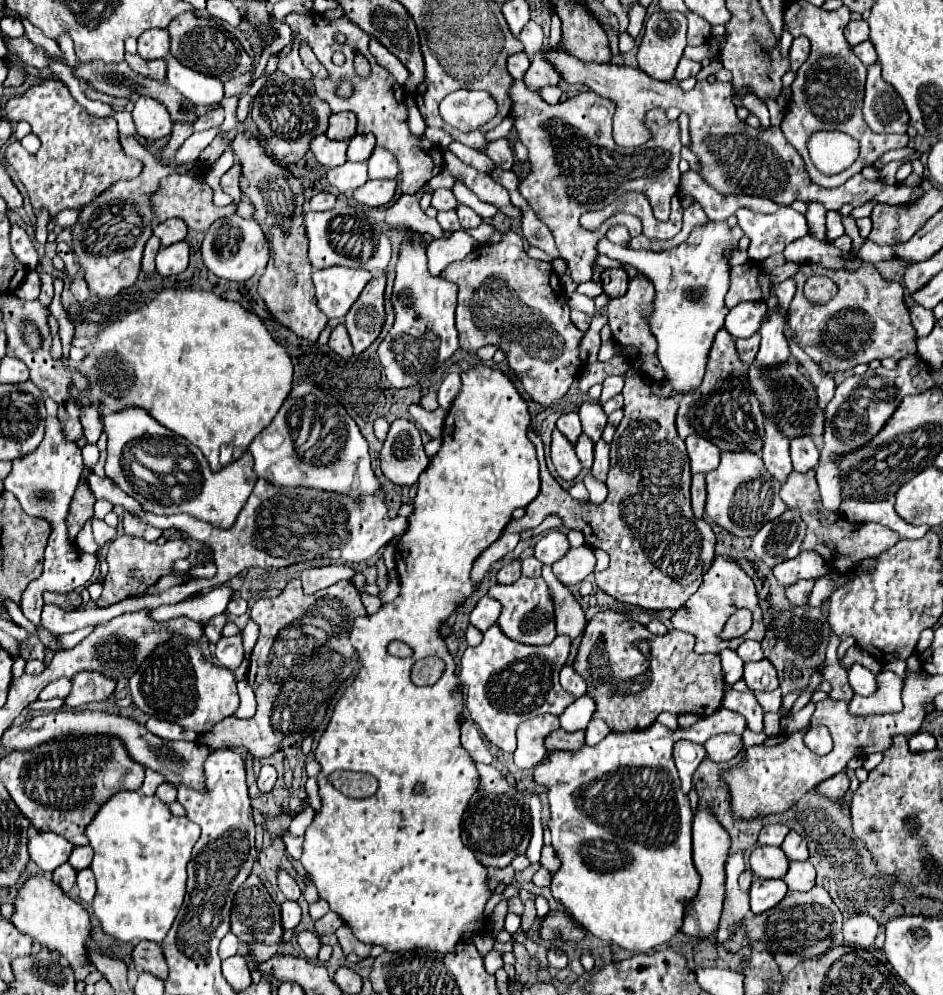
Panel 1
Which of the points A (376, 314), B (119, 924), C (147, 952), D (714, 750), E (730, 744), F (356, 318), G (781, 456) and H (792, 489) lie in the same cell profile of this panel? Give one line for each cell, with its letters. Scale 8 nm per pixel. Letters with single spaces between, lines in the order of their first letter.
A F
B
C
D E
G
H

